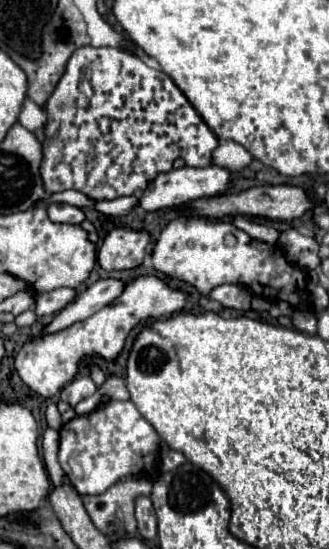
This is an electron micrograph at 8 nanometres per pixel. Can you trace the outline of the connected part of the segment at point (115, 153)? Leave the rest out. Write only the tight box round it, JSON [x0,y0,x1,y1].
[39,47,219,201]

